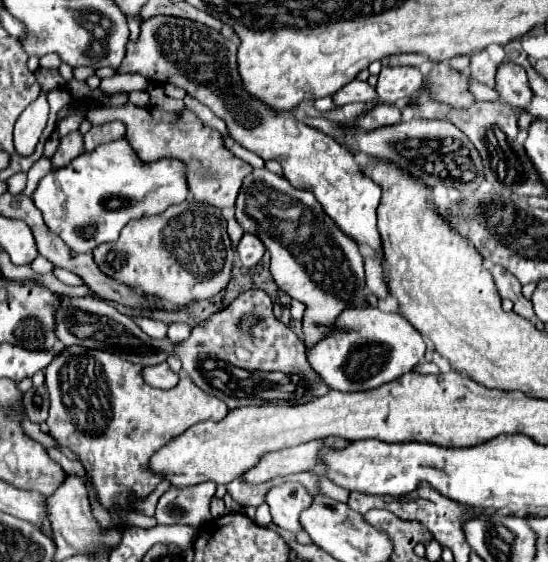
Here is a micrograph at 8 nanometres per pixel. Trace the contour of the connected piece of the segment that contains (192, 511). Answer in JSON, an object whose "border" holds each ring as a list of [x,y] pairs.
{"border":[[[200,483],[198,487],[170,487],[158,505],[156,505],[156,521],[160,525],[184,523],[192,527],[200,527],[208,523],[210,517],[210,499],[216,493],[214,483]]]}

